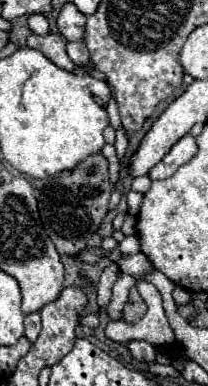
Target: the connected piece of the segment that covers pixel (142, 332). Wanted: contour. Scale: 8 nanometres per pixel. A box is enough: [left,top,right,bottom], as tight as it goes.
[105,282,175,346]

